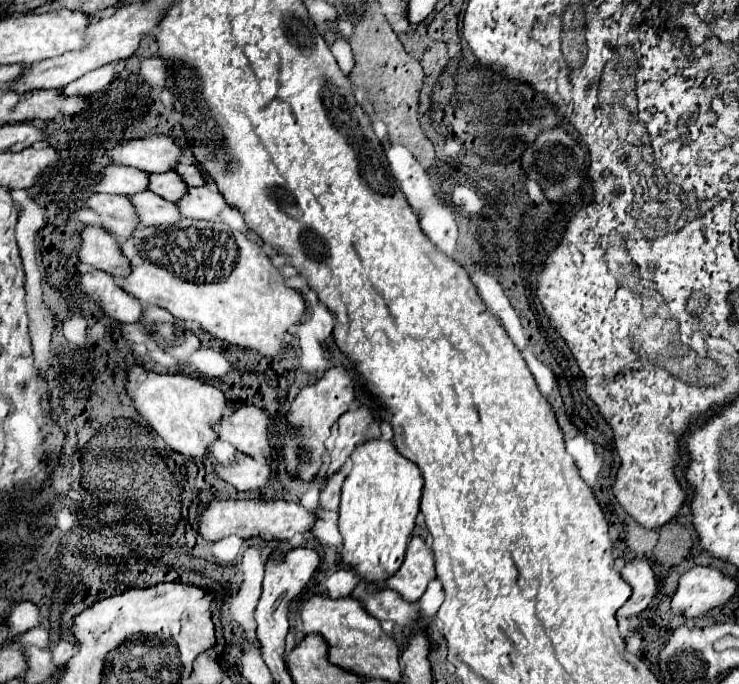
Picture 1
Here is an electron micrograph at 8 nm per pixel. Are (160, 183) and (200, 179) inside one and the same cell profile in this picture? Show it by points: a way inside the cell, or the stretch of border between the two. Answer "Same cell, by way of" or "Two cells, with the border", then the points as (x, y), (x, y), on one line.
Two cells, with the border (174, 170), (175, 172), (178, 172), (178, 174), (180, 174), (181, 179), (184, 179), (184, 182), (189, 187)

